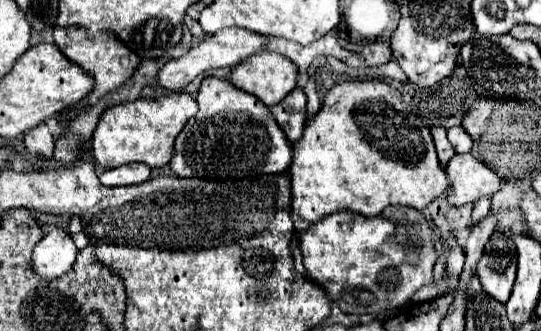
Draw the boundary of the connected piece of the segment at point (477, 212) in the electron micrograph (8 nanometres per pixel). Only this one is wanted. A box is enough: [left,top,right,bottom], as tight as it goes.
[466,196,492,232]

